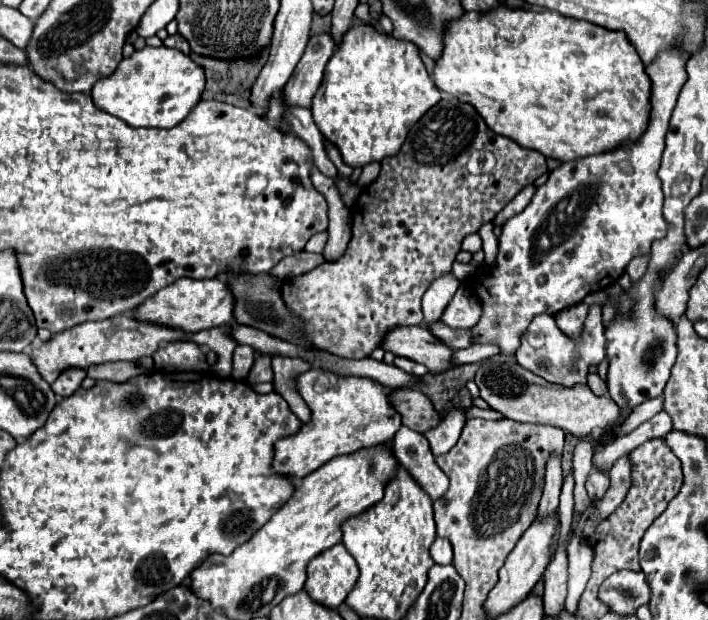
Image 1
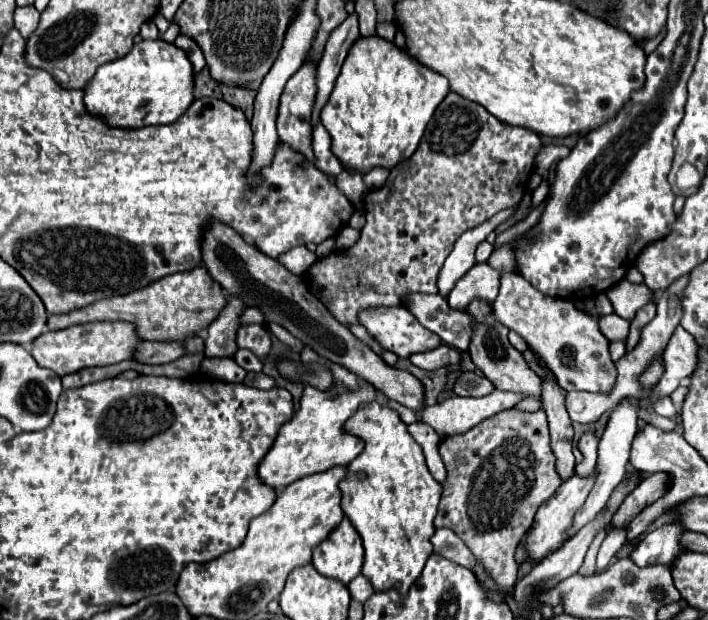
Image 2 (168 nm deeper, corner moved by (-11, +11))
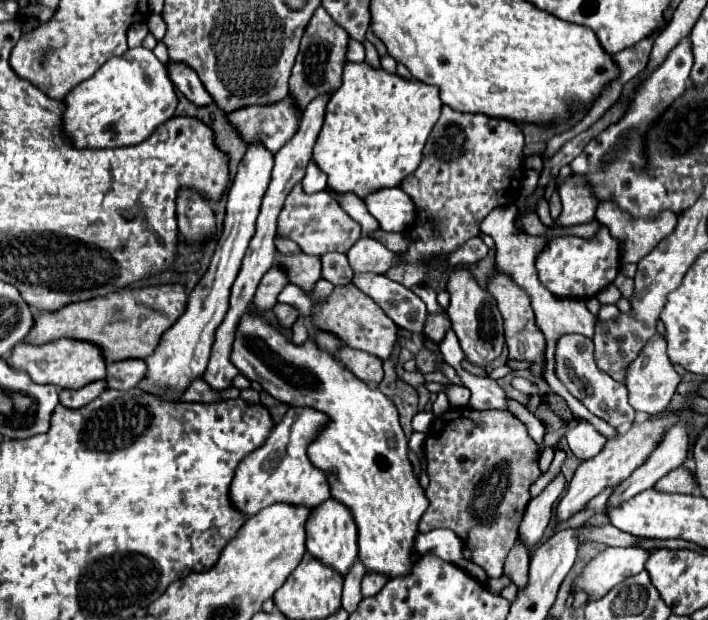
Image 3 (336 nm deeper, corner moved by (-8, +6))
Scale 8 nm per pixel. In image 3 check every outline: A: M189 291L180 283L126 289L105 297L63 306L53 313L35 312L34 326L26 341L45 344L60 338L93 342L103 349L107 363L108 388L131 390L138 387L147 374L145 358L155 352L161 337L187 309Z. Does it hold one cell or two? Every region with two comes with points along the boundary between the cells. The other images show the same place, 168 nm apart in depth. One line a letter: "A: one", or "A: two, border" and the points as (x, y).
A: two, border (143, 359), (141, 357), (128, 357), (108, 362)

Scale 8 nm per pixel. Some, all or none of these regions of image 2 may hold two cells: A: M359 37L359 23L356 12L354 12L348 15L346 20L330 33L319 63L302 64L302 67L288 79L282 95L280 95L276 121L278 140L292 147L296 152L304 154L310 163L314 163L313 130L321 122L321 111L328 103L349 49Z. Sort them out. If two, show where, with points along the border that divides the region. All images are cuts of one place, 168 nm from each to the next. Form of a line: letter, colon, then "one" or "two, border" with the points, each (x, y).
A: two, border (317, 64), (315, 70), (315, 99), (309, 120), (309, 124), (313, 129)

